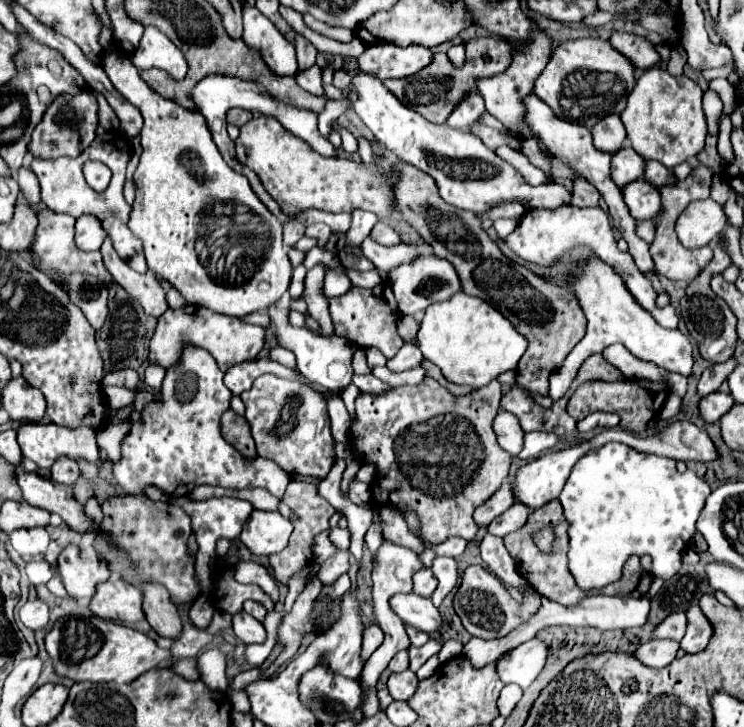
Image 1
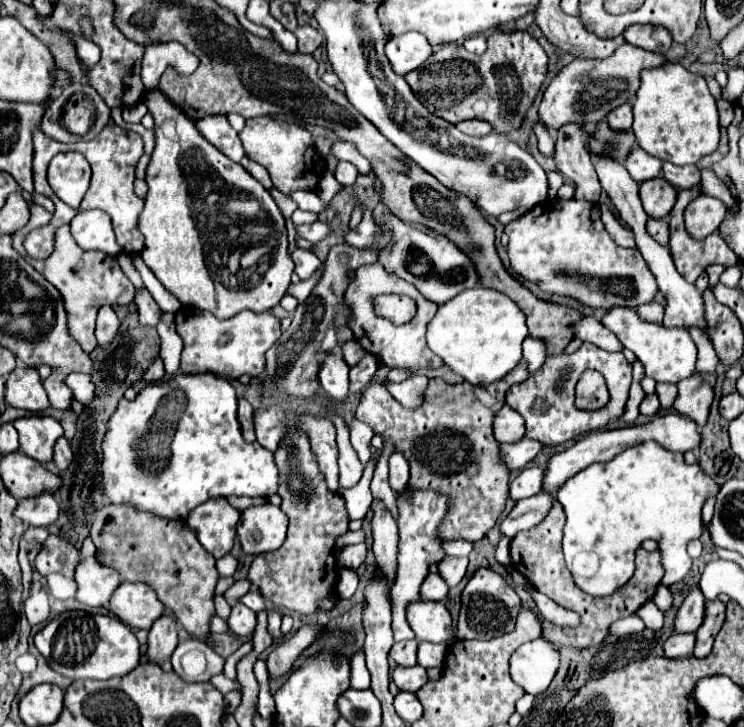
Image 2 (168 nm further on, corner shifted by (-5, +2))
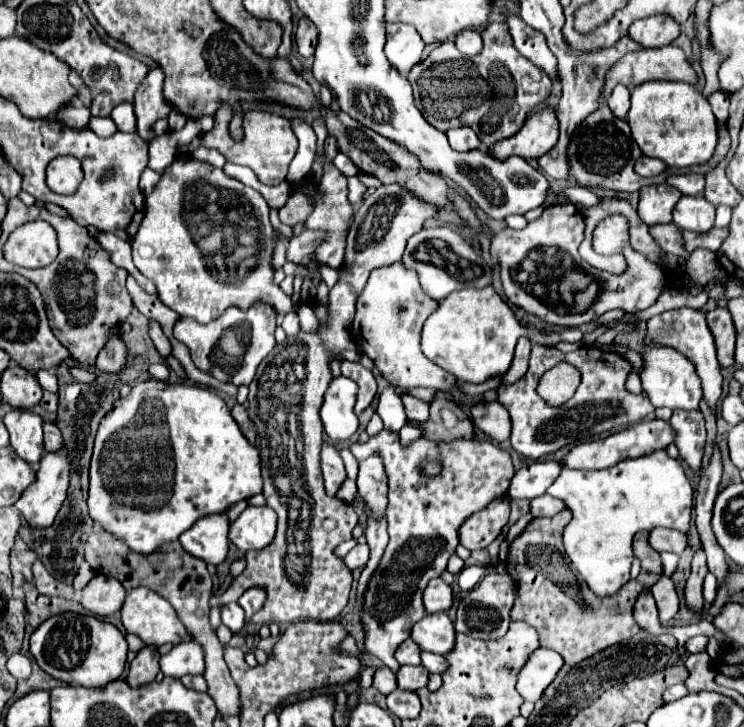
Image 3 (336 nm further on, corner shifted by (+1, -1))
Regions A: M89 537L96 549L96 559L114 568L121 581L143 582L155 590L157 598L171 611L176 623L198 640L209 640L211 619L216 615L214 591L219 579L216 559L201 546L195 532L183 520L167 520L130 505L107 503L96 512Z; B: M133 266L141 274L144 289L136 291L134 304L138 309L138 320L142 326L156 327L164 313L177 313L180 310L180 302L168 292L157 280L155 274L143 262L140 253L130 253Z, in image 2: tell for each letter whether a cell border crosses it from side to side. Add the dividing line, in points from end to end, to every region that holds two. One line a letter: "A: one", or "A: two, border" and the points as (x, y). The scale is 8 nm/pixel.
A: one
B: two, border (144, 289), (155, 301), (164, 312)

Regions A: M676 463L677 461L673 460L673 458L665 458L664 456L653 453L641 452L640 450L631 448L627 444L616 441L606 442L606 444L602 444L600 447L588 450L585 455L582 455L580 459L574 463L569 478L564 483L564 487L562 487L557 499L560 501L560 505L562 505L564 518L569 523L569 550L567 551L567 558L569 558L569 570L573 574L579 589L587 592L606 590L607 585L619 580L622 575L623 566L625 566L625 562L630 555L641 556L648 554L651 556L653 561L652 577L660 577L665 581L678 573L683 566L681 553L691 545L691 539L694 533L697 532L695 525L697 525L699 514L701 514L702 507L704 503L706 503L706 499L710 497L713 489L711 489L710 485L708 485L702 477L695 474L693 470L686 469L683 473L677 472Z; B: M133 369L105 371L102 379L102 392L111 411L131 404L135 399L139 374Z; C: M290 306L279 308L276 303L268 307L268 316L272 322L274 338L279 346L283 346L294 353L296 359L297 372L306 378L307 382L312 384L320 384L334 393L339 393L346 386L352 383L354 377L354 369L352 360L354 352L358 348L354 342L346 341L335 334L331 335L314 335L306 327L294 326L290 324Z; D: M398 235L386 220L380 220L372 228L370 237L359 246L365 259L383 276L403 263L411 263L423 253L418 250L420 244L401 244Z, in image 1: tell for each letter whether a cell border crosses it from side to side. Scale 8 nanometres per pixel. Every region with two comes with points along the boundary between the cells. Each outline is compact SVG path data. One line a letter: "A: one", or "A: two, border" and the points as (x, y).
A: one
B: two, border (103, 385), (125, 387), (135, 392)
C: one
D: two, border (370, 237), (385, 245), (399, 243)

